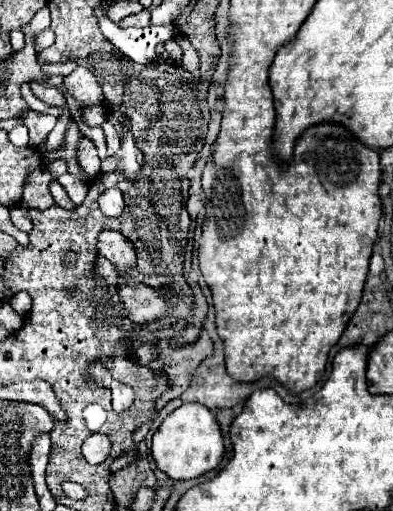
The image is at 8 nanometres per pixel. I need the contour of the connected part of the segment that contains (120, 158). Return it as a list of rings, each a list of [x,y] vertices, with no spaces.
[[[129,131],[115,156],[101,162],[101,172],[123,172],[127,178],[133,180],[137,178],[141,164],[143,164],[143,154],[135,146],[133,134]]]

